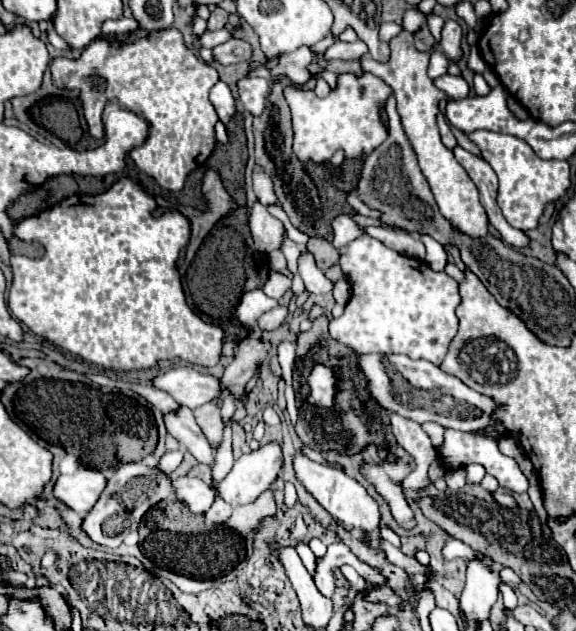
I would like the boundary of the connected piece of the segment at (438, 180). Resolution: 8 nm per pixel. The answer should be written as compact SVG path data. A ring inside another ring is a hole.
M402 31L398 37L394 37L390 41L390 49L392 49L392 57L388 63L378 63L378 61L372 61L370 55L364 55L360 59L360 69L362 69L362 73L378 75L394 89L402 127L404 127L406 137L410 139L410 145L418 157L418 165L420 165L424 177L428 179L430 191L434 193L440 213L452 223L452 227L458 233L468 235L472 239L482 239L488 235L488 217L480 205L478 189L472 183L472 179L468 177L468 173L462 169L462 165L454 159L454 153L450 149L446 149L440 139L436 117L440 111L438 103L442 99L442 91L434 85L434 81L426 73L430 51L429 53L428 51L426 53L418 51L414 47L412 35L406 31Z

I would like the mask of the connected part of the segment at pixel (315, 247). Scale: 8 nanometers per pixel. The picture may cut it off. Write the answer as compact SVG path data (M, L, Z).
M312 237L308 241L308 251L316 257L316 263L318 263L320 269L328 269L328 267L336 265L338 259L340 259L340 251L326 239Z

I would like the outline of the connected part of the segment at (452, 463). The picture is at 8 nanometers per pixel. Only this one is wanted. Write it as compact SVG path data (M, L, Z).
M446 429L444 433L444 443L438 447L438 461L444 469L464 469L470 463L478 463L486 469L488 475L498 479L498 485L506 491L512 493L526 493L528 491L528 479L524 477L524 473L520 471L518 463L504 455L498 449L498 443L488 439L488 437L480 437L480 435L470 435L470 433L462 433L462 431L454 431L454 429Z

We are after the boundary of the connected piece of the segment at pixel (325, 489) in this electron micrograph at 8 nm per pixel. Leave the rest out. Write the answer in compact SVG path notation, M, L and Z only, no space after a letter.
M296 453L294 457L294 469L296 469L296 475L298 479L304 483L304 487L318 499L318 503L338 521L342 521L344 525L350 525L354 527L360 535L368 537L368 539L380 539L380 529L378 529L378 521L380 521L380 515L378 515L378 505L376 501L366 493L366 489L350 479L346 473L342 473L340 469L332 469L332 467L326 467L326 465L320 465L320 463L314 463L310 461L308 457Z

